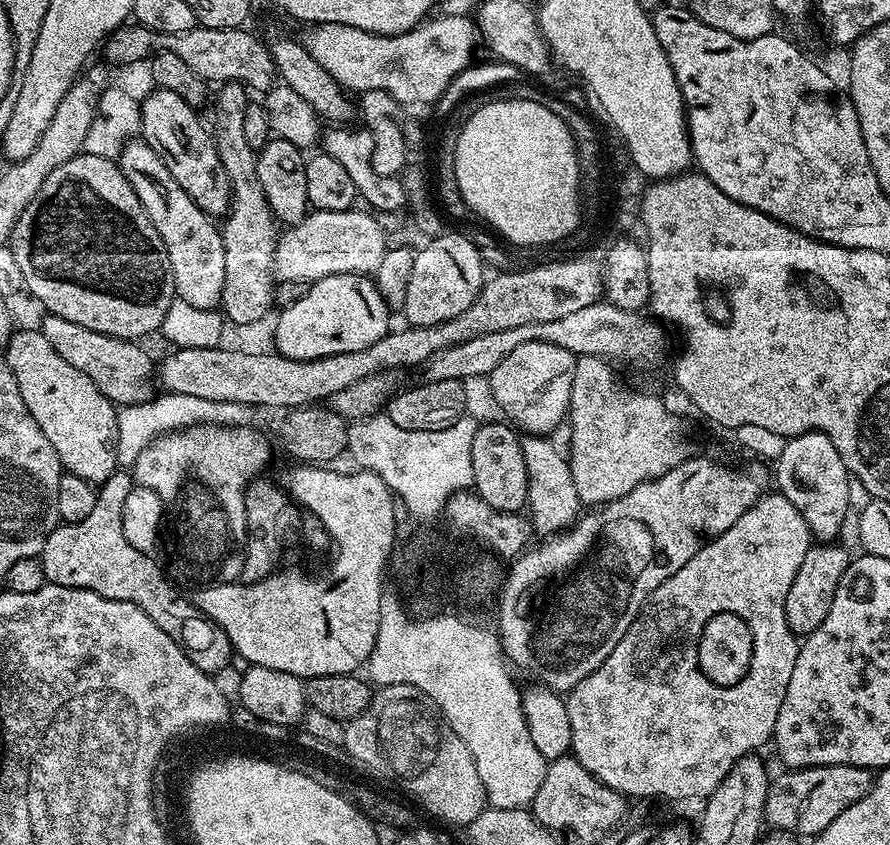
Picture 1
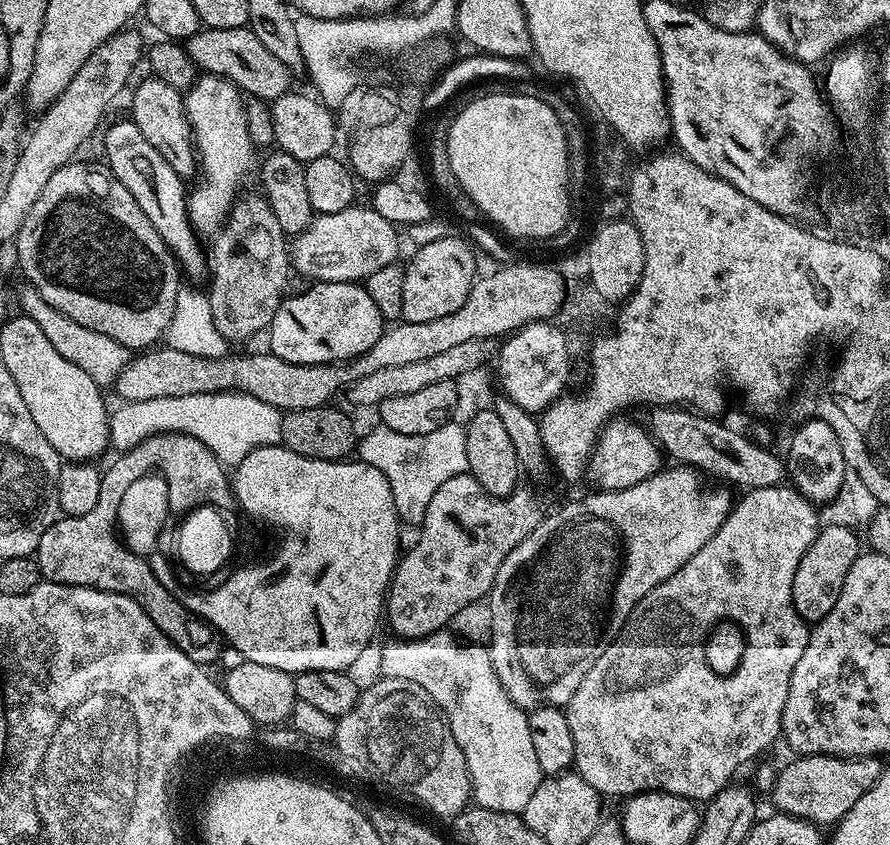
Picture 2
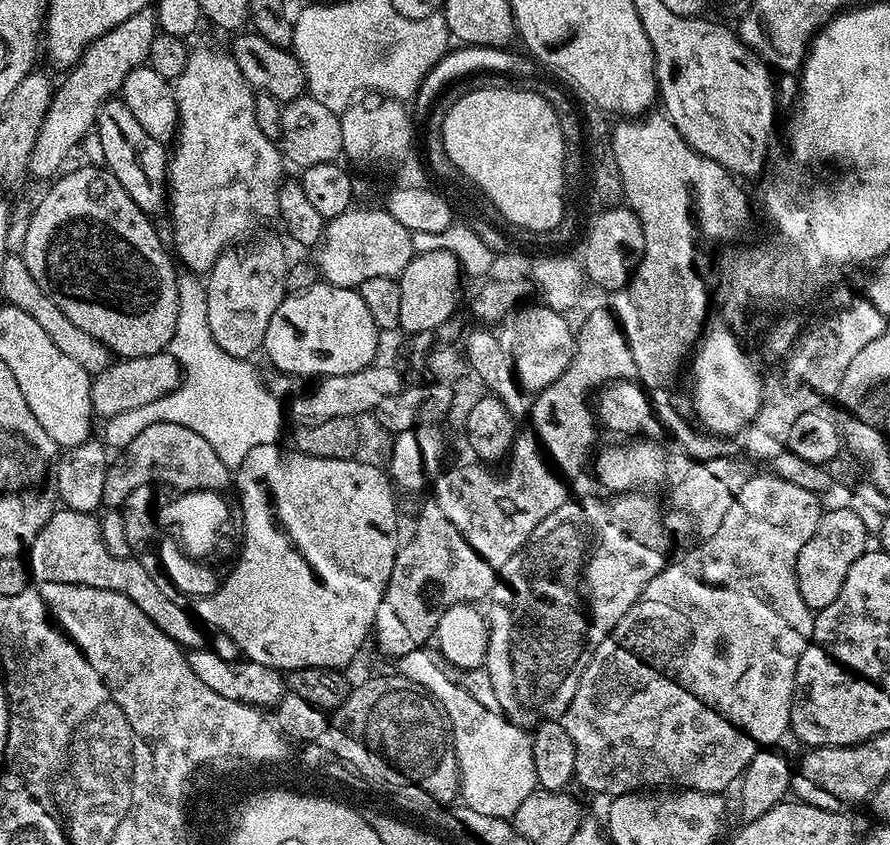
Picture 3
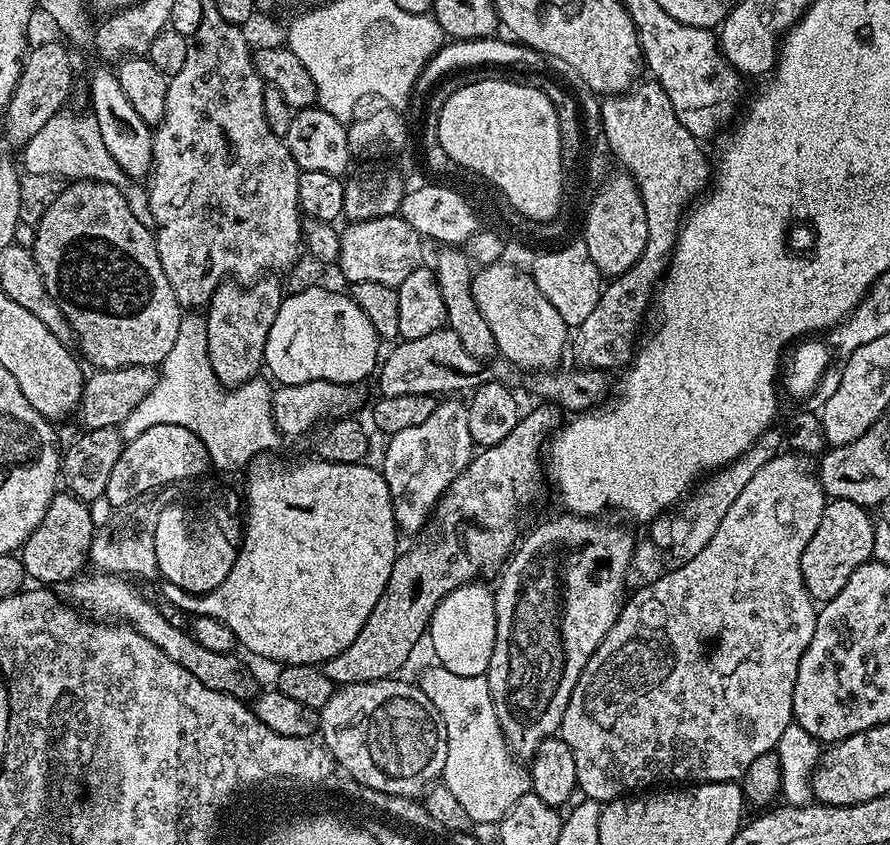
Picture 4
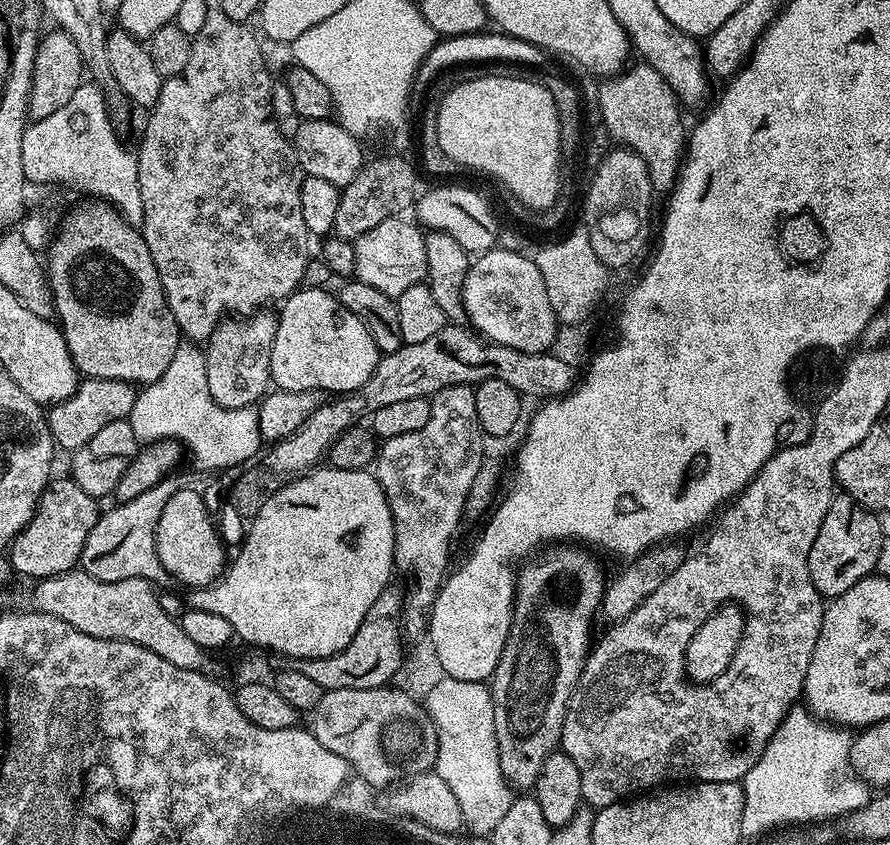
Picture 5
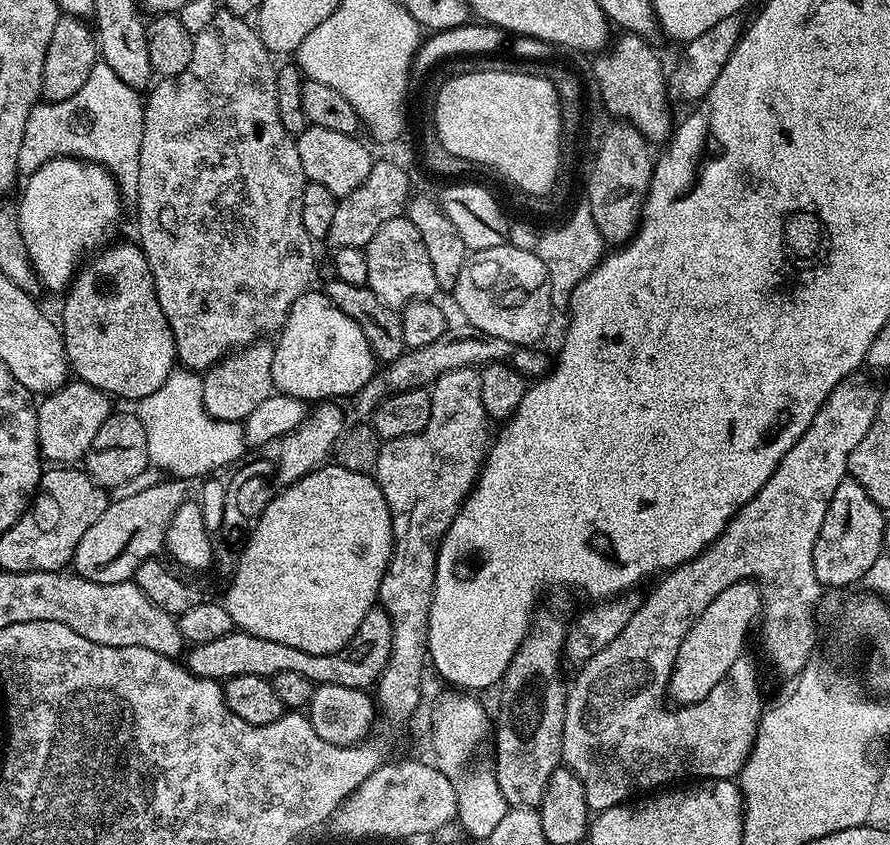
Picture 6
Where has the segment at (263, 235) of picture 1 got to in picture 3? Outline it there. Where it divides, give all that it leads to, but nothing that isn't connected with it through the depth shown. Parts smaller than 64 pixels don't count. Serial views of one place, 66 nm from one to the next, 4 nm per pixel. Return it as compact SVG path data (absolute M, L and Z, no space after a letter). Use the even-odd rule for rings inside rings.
M276 236L255 240L249 248L240 246L223 252L206 274L206 314L210 317L210 334L214 334L214 342L218 342L226 354L237 360L248 360L263 349L266 326L270 326L274 310L278 310L286 295L284 279L288 276L288 260L284 257L285 241Z

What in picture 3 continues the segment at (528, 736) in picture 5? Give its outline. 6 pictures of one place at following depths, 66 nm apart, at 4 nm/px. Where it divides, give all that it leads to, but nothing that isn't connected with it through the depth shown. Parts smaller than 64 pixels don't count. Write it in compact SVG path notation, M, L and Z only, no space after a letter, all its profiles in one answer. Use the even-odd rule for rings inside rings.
M647 491L622 492L607 497L609 500L599 500L596 496L588 496L585 500L570 498L550 518L542 518L530 534L527 542L508 559L506 566L500 568L500 577L492 587L492 594L486 604L486 619L488 622L488 653L484 656L484 664L490 678L490 686L494 686L494 698L498 698L500 711L510 722L519 728L535 730L543 720L555 720L563 717L568 703L574 698L574 690L578 690L578 682L582 682L582 674L586 666L590 666L590 658L602 646L602 642L618 626L622 614L634 606L640 597L640 592L647 584L664 569L668 552L668 540L664 537L664 516L660 513L660 504Z

